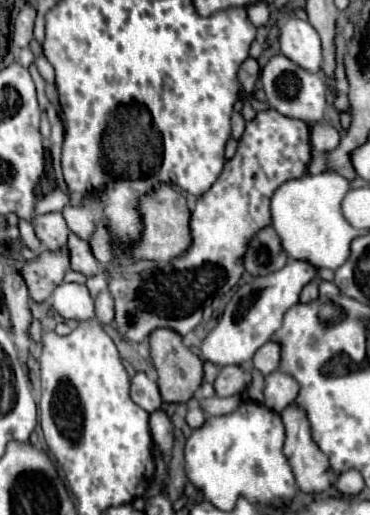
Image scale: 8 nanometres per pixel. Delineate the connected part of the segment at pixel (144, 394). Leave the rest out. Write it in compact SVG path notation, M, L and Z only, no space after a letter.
M136 373L132 377L130 395L132 395L132 401L138 403L148 413L162 407L162 397L160 397L160 391L158 391L158 383L154 379L150 379L146 373Z

